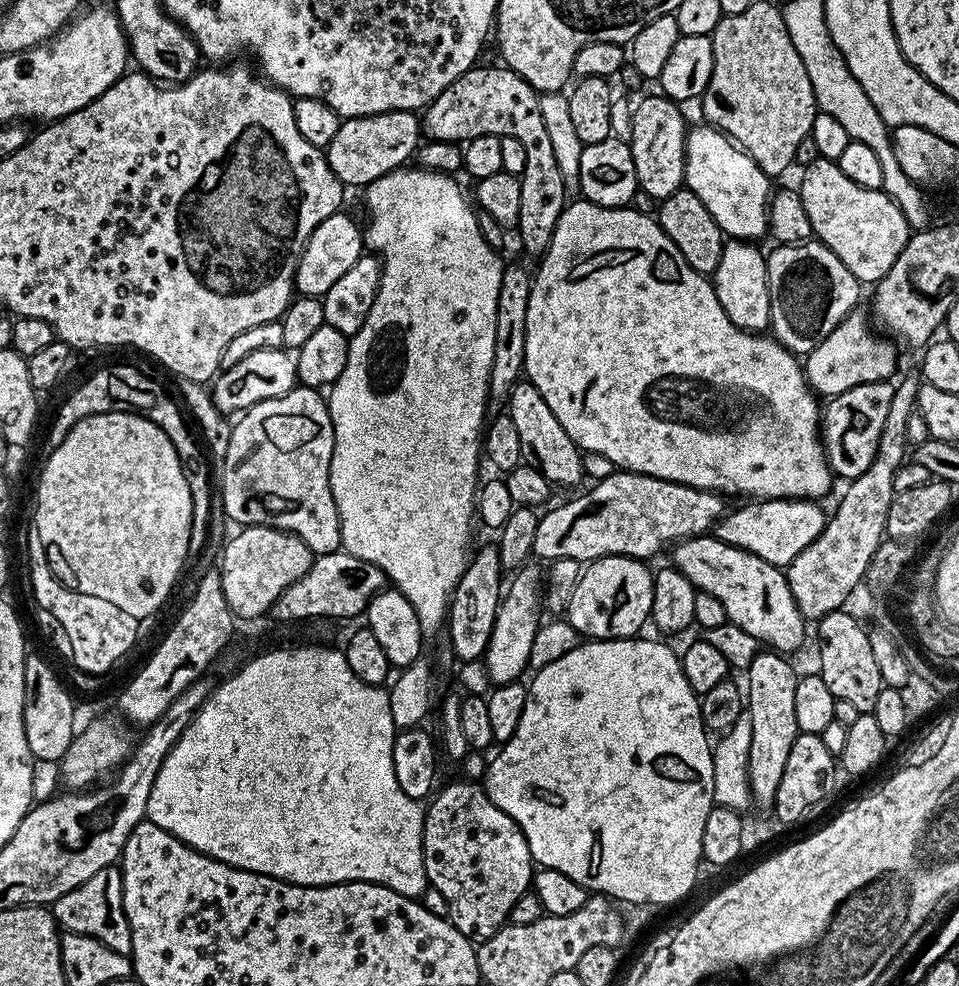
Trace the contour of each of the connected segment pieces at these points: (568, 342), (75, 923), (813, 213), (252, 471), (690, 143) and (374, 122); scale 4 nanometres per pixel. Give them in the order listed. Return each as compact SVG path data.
M583 198L577 204L569 203L558 218L548 250L539 261L540 269L534 272L530 306L526 306L525 358L523 375L546 398L546 406L554 410L554 418L562 422L562 430L570 434L576 447L597 452L610 458L615 467L629 472L641 472L659 480L701 488L725 497L748 496L753 501L810 500L819 501L832 488L834 473L828 467L828 458L822 439L822 404L808 386L801 361L795 352L783 348L779 340L768 334L746 332L734 326L722 310L716 289L703 275L692 269L682 258L678 246L655 219L635 212L635 207L603 208Z
M119 867L98 870L94 878L86 878L82 886L62 894L62 898L51 904L50 911L56 917L56 923L61 929L94 938L110 946L110 950L118 950L118 954L131 953L132 939L122 902L122 874Z
M818 159L810 162L804 169L804 177L798 183L798 191L802 198L802 206L806 206L806 214L810 217L813 237L819 243L828 247L854 274L854 278L859 280L861 285L872 286L877 280L881 280L898 262L898 254L906 246L910 235L910 229L906 218L902 218L902 210L893 202L885 192L879 188L863 188L858 186L858 182L850 182L846 174L842 174L839 163L834 160Z
M297 386L291 392L247 409L233 423L230 450L222 462L222 498L229 521L236 526L259 526L294 532L316 556L339 552L340 510L330 490L330 462L334 454L334 426L328 401L315 388Z
M711 126L703 127L693 127L686 138L684 183L690 191L698 194L698 198L702 198L702 206L710 210L714 222L718 222L725 237L749 242L759 241L759 236L763 237L768 230L768 201L774 191L773 181L761 170L758 162L754 162L754 158L735 143L728 133Z
M379 112L373 116L353 116L340 125L334 142L326 149L328 165L345 186L367 186L381 180L395 168L403 168L415 157L422 143L421 117L411 112Z

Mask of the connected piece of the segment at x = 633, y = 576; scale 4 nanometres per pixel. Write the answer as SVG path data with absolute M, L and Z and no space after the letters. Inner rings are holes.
M604 556L600 560L591 561L581 571L578 582L574 586L574 594L570 594L570 602L566 609L566 623L569 628L578 630L581 637L594 640L627 640L635 637L643 624L649 623L652 614L653 569L643 560L634 556Z

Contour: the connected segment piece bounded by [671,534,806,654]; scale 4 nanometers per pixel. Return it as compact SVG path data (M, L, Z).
M715 534L702 536L689 536L687 540L681 540L671 549L671 563L701 592L714 594L722 602L728 615L728 623L746 630L759 640L761 645L771 646L781 654L792 654L796 647L804 640L804 627L806 621L794 602L794 594L790 594L787 575L777 565L766 562L754 554L750 554L741 548L730 546L722 542Z

